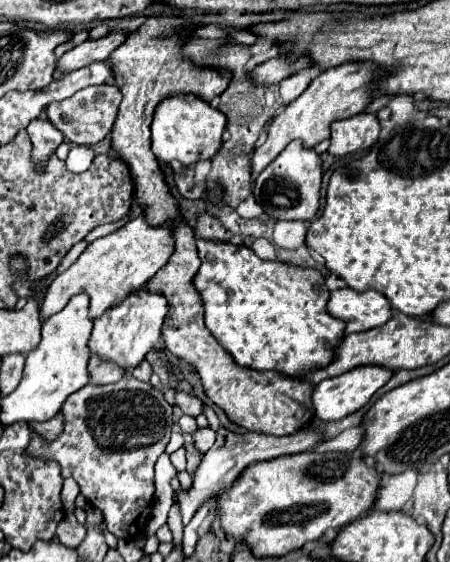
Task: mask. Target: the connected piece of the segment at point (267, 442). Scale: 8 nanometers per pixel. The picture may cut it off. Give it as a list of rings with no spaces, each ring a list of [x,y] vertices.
[[[220,427],[216,433],[216,443],[204,453],[200,465],[196,467],[196,471],[192,475],[192,487],[176,491],[176,505],[180,509],[183,524],[188,524],[188,521],[194,517],[194,513],[208,499],[212,499],[214,495],[218,495],[218,491],[222,491],[226,485],[230,485],[248,465],[258,463],[258,461],[268,461],[274,457],[282,457],[282,455],[302,453],[316,443],[320,443],[320,441],[316,441],[316,437],[308,437],[308,433],[304,433],[304,429],[300,429],[292,435],[286,435],[286,437],[274,437],[274,435],[264,435],[264,433],[256,433],[256,431],[238,435],[238,433],[228,431],[226,427]]]

